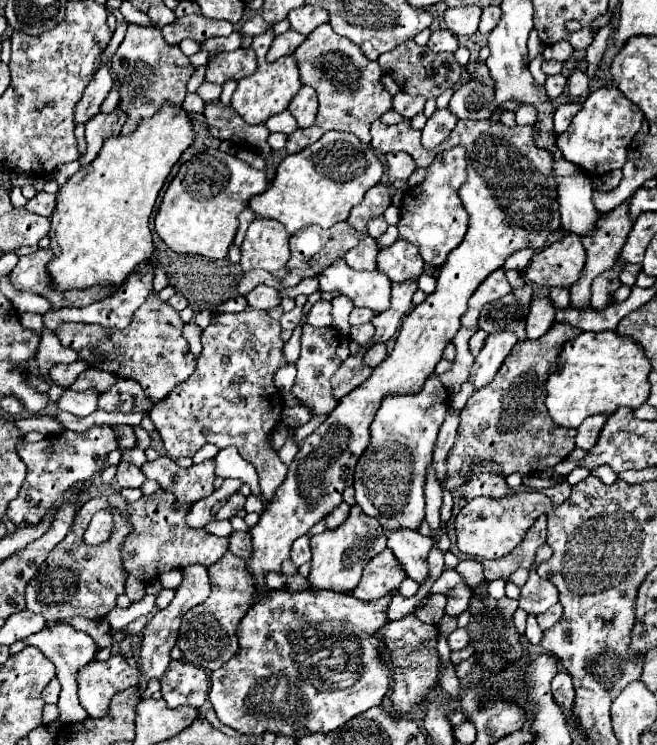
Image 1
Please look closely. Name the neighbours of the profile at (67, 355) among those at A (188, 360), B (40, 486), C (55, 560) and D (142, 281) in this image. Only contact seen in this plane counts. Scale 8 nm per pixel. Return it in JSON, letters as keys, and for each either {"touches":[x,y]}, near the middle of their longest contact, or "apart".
{"A":{"touches":[67,345]},"B":"apart","C":"apart","D":{"touches":[49,330]}}

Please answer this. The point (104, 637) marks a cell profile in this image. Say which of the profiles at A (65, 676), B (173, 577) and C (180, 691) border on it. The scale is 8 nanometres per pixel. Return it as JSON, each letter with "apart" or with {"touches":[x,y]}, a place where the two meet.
{"A":{"touches":[83,631]},"B":"apart","C":"apart"}

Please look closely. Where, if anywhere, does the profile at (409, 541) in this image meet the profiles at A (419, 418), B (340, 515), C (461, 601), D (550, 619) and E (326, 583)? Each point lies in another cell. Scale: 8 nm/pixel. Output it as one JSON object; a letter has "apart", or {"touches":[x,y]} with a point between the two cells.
{"A":{"touches":[401,528]},"B":"apart","C":"apart","D":"apart","E":{"touches":[385,538]}}

